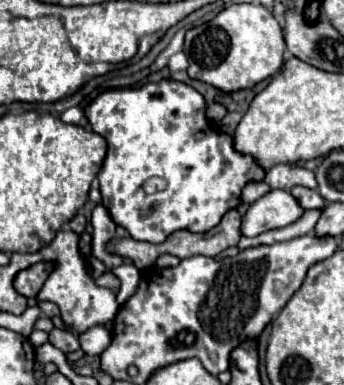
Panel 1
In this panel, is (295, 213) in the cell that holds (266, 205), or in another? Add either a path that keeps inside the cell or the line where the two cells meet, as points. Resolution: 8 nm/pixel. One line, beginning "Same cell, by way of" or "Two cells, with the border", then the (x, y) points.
Same cell, by way of (284, 210)

